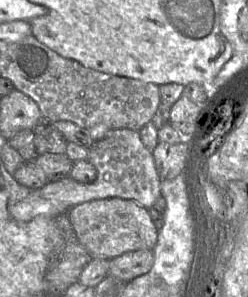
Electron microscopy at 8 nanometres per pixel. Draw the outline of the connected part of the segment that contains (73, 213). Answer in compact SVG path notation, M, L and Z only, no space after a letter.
M106 198L92 200L68 210L76 237L90 259L111 260L137 250L153 250L158 241L158 229L149 210L134 200Z

